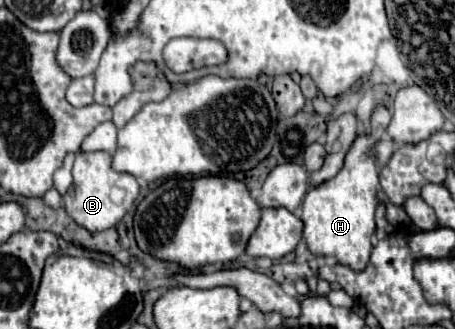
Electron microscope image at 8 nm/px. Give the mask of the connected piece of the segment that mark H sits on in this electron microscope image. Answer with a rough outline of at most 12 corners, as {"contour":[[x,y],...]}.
{"contour":[[389,109],[355,139],[339,175],[301,207],[313,255],[365,269],[373,249],[379,173],[367,153]]}

